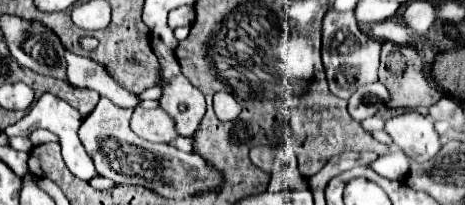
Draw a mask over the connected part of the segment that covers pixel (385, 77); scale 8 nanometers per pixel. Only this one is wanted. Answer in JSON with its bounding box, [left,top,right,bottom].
[379,41,443,107]

